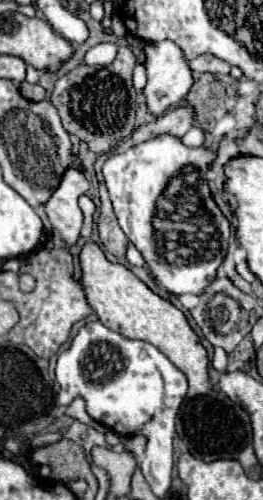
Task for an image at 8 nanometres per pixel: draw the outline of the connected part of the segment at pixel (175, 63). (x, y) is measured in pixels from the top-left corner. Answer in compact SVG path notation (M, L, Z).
M160 41L160 43L146 43L144 47L146 53L146 69L148 69L148 83L144 87L144 99L146 99L146 107L154 117L160 117L164 111L168 111L170 107L178 105L186 93L190 91L194 79L192 79L192 71L188 67L188 61L182 57L180 47L176 47L172 41Z

